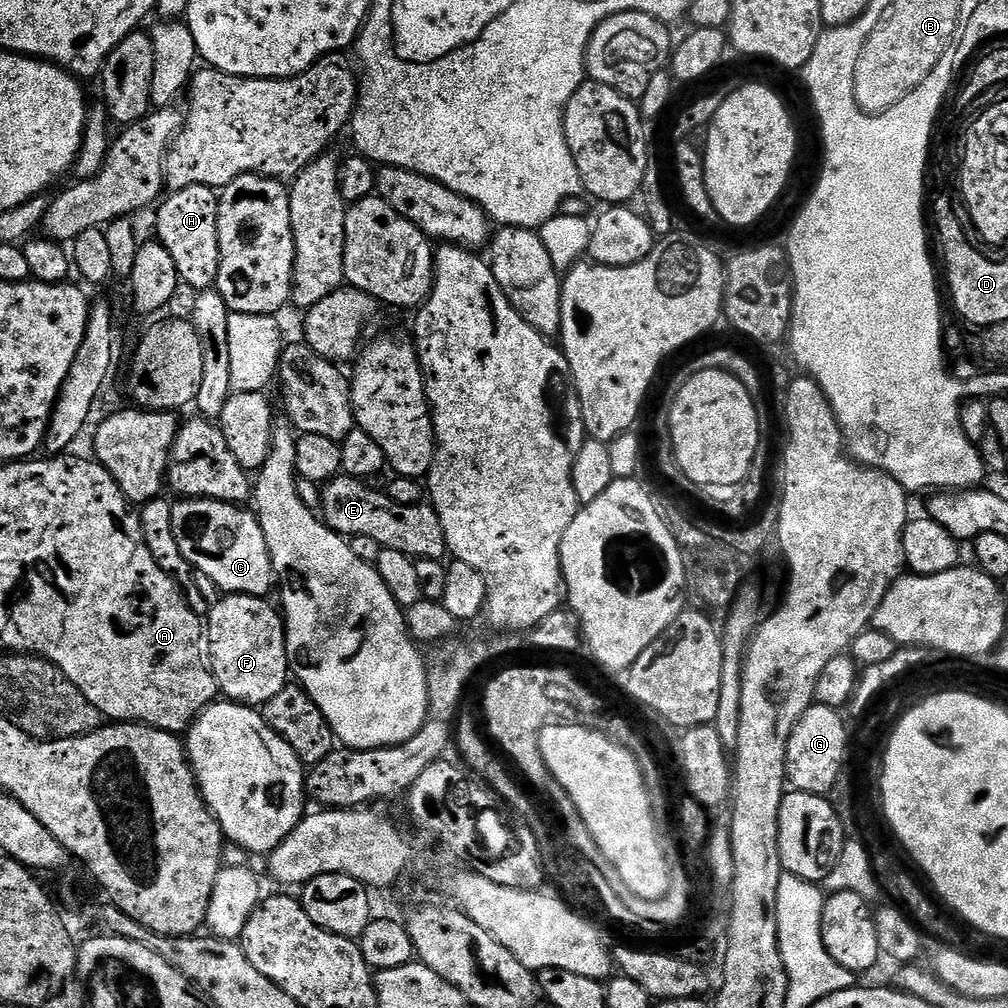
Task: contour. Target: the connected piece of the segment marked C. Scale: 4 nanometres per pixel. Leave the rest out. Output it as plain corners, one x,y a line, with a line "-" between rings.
180,498
172,507
175,541
184,557
212,582
221,593
239,596
269,595
274,573
269,548
259,520
245,507
217,500

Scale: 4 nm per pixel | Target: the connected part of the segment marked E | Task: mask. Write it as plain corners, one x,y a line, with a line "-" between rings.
343,474
335,476
335,478
323,485
322,492
324,492
324,497
320,500
321,506
324,507
322,519
339,536
345,538
353,536
374,538
374,542
378,542
381,548
398,550
402,554
411,556
416,560
443,561
445,559
444,556
448,552
446,534
442,530
442,522
431,503
421,502
419,504
411,504
410,506
402,506
398,502
391,500
387,491
371,489
367,482
357,480
354,476
345,476

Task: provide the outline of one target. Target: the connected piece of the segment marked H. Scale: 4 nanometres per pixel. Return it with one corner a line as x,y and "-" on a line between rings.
186,186
171,193
167,198
168,201
165,199
156,208
158,222
155,239
162,246
166,246
166,250
170,250
170,258
174,258
174,266
185,285
189,284
190,287
196,288
195,290
211,289
218,278
220,265
218,242
220,198
217,189

